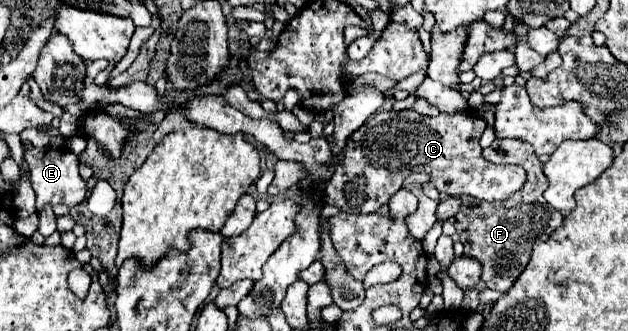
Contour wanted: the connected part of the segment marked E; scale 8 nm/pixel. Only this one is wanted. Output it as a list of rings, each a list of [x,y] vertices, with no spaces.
[[[45,145],[41,149],[29,147],[25,151],[25,161],[31,167],[31,185],[37,195],[37,207],[55,205],[55,203],[65,203],[69,207],[75,207],[85,199],[87,185],[79,175],[77,155],[73,155],[69,149],[53,147],[53,145]]]

